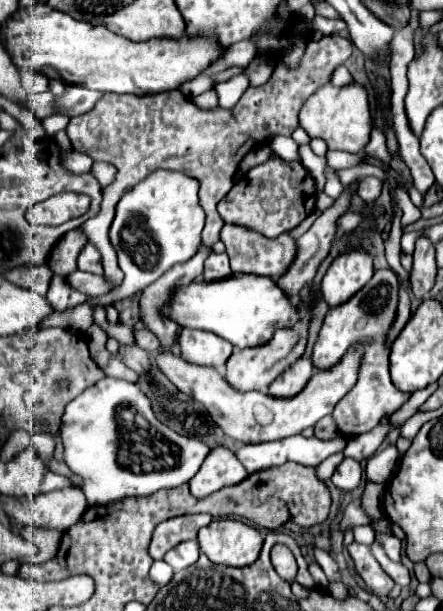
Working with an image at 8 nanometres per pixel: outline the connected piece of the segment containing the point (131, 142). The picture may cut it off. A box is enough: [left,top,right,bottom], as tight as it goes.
[66,35,352,285]

